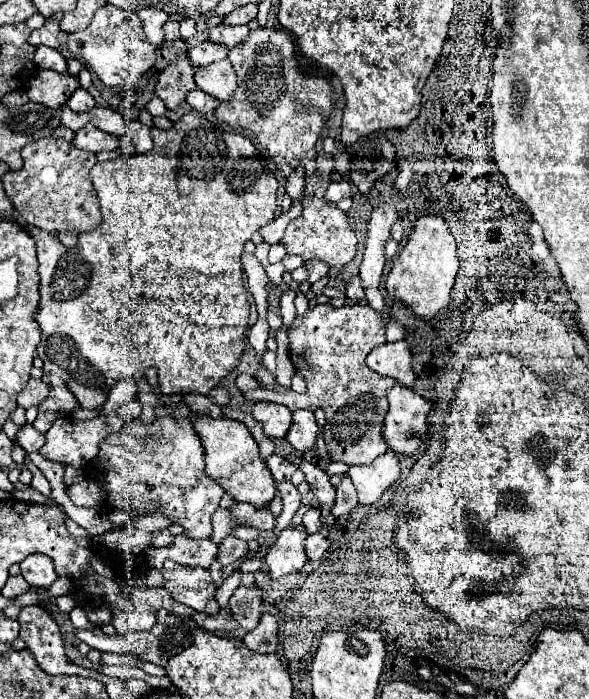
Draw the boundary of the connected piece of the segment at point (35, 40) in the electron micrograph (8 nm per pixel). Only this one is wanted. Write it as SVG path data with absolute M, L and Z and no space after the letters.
M62 12L55 13L52 17L46 19L46 23L32 31L28 37L30 45L46 45L46 47L58 47L58 33L60 33L60 21L63 17Z

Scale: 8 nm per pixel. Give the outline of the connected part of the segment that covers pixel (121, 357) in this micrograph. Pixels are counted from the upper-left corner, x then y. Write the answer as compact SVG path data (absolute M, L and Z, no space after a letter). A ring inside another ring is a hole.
M186 113L168 131L152 127L152 139L154 139L154 147L148 153L132 155L132 157L126 157L126 159L116 157L112 161L102 161L92 169L90 179L94 183L94 189L96 189L96 195L98 195L98 201L100 201L102 223L94 231L80 235L78 245L74 249L66 249L58 241L58 237L52 237L52 233L44 233L36 227L26 225L26 229L30 229L34 239L36 239L38 263L40 263L38 273L40 273L42 303L40 303L40 311L36 315L36 321L42 327L42 341L38 345L38 357L44 361L44 371L48 371L50 375L62 377L68 385L68 387L64 383L50 385L50 395L44 403L38 405L38 417L32 423L32 427L38 433L46 433L58 417L70 415L78 407L100 409L104 405L104 401L108 399L110 389L118 381L130 379L130 377L134 377L136 371L146 371L148 367L156 367L162 393L166 393L166 395L174 395L174 393L180 393L180 395L182 393L208 395L210 389L214 389L230 371L236 369L238 359L240 359L240 355L246 347L246 329L248 329L248 321L250 321L248 319L250 303L248 303L248 293L246 293L244 281L242 281L240 255L242 255L244 243L250 241L252 233L274 219L274 213L276 213L276 207L278 207L278 201L276 201L278 181L276 181L274 173L268 169L264 153L258 151L248 137L244 137L242 133L228 133L226 129L216 127L214 123L210 123L208 119L204 119L200 115Z

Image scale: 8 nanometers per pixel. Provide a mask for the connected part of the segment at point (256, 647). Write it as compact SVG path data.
M264 613L258 627L254 631L248 631L242 641L250 651L256 653L274 653L278 645L278 623L274 615Z

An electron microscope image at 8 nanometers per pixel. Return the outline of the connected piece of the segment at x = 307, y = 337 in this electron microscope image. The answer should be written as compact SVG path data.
M316 305L304 317L296 317L288 325L290 361L306 381L304 393L268 391L268 401L284 403L292 411L322 409L326 413L324 441L332 461L348 465L368 465L380 453L388 451L382 437L384 417L388 413L386 391L396 385L396 379L378 375L366 365L366 355L376 345L386 343L386 325L390 317L374 311L368 305L332 307Z

